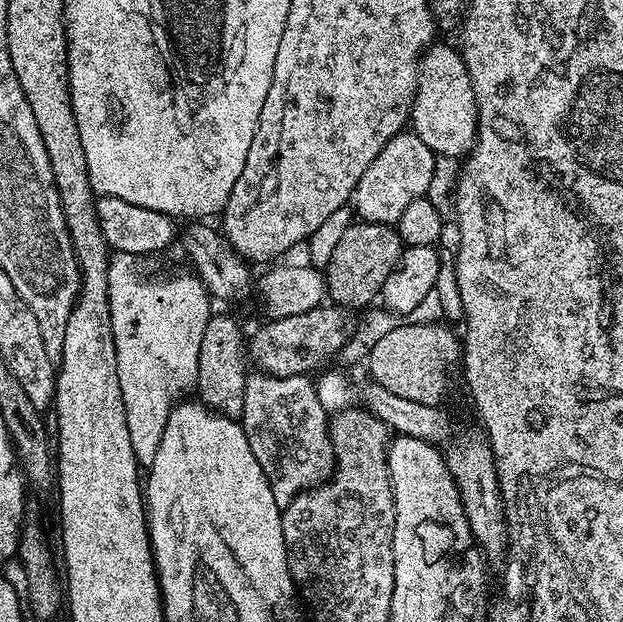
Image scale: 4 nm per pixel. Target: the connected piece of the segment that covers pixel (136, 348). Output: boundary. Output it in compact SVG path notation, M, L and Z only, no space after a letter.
M114 252L108 260L110 324L113 326L115 349L118 350L117 372L122 401L125 402L129 442L133 445L135 461L140 467L149 468L157 458L157 447L161 446L169 414L185 394L184 390L191 390L196 385L199 347L205 326L213 315L213 302L208 287L192 273L149 276L144 266L146 263L140 257L124 252Z

